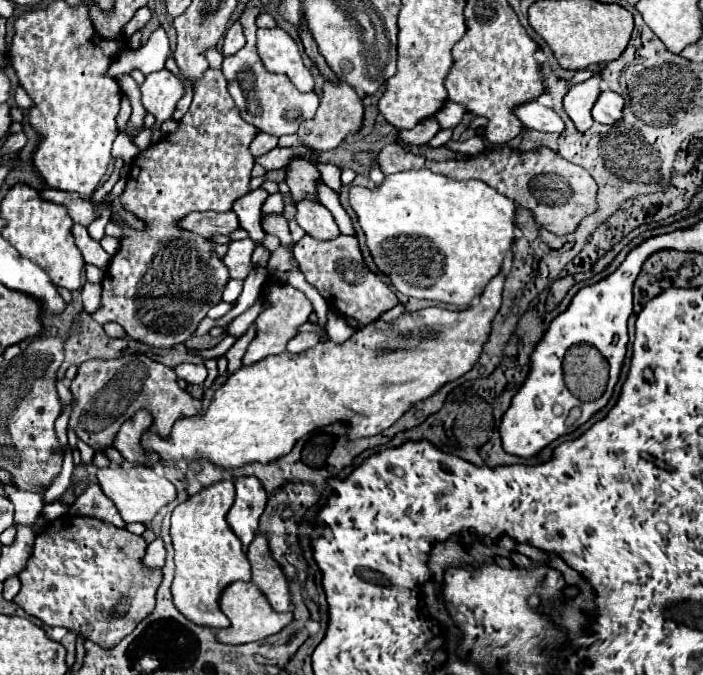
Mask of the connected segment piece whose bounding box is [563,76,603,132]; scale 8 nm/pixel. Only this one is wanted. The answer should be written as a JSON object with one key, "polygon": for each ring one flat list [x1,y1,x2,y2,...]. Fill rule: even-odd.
{"polygon":[[593,76,587,82,573,84,571,90,567,92,567,96,563,98,563,106,565,106,567,114,571,116,571,120,577,126,579,132,585,132,587,128,593,126,591,108,597,102,599,94,603,92,601,86,603,86,603,78,601,76]]}

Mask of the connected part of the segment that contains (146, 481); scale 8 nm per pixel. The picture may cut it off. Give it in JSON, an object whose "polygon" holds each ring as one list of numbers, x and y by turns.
{"polygon":[[137,464,131,466,129,470,123,468,99,468,97,470,97,480,101,490,105,492,107,498,113,500,113,504,117,506,121,518,125,522,151,522,153,516,167,506,169,502,173,502,177,498,177,490,175,486,153,466,145,466,145,464]]}

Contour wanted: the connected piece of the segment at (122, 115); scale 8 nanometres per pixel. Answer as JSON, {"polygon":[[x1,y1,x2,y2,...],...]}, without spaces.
{"polygon":[[125,96,125,98,123,98,123,104,121,104,121,110,119,110,119,114,117,114,117,130,119,130,119,132,125,132,129,118,131,118,131,104,129,104,129,98]]}

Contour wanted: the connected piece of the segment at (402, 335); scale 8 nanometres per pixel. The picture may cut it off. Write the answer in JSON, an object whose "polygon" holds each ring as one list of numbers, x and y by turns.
{"polygon":[[505,272,489,282,479,302,475,302,467,310,445,310,445,308,425,308,413,314,403,314,395,322,373,322,361,326,349,340,337,344,333,340,325,340,307,352,291,354,283,352,279,356,269,356,257,364,243,366,215,392,215,398,207,412,199,414,199,418,181,418,177,426,171,430,169,440,161,440,149,430,143,438,143,446,147,450,157,452,163,460,209,460,221,468,241,468,251,462,269,464,289,454,293,446,307,434,325,428,333,422,349,422,349,440,377,436,389,426,393,426,413,404,431,398,445,384,467,374,483,352,483,346,491,334,491,322,501,306,501,290,505,282]]}

